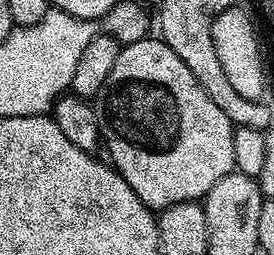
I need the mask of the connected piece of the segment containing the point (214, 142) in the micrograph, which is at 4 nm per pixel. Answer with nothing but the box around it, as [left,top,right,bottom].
[93,39,235,211]

